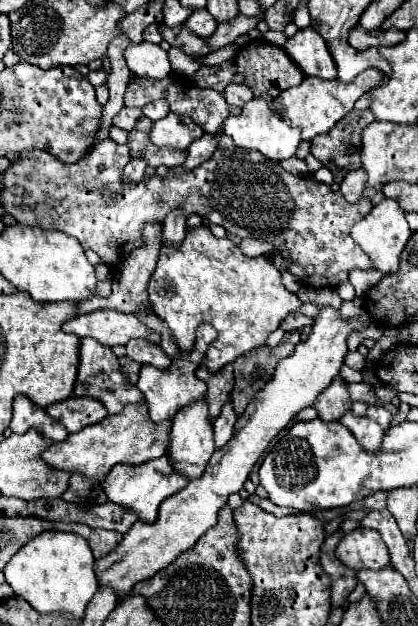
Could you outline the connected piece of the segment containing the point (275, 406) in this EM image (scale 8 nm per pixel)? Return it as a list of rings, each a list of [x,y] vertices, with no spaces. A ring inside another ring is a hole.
[[[321,307],[321,315],[317,317],[309,339],[305,343],[299,343],[289,357],[277,363],[271,381],[251,399],[251,403],[235,423],[233,437],[225,447],[213,453],[203,475],[189,481],[187,487],[177,491],[173,497],[165,499],[165,503],[161,503],[159,507],[155,523],[137,521],[109,555],[95,561],[93,569],[99,589],[109,587],[117,593],[117,599],[125,597],[127,593],[131,593],[131,587],[135,583],[151,579],[157,571],[165,569],[171,561],[177,559],[177,555],[191,549],[197,539],[217,523],[217,511],[227,503],[227,497],[231,493],[239,493],[243,489],[245,479],[267,449],[269,441],[281,429],[285,429],[285,425],[301,409],[311,407],[321,391],[325,391],[339,375],[343,357],[347,355],[347,337],[355,329],[363,329],[363,325],[341,319],[337,309]]]

